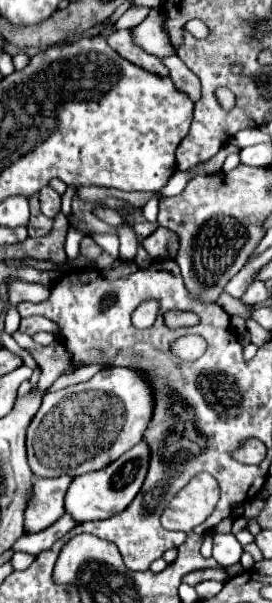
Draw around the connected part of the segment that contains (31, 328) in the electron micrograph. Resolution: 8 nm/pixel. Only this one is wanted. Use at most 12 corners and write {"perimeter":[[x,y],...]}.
{"perimeter":[[25,317],[21,319],[19,331],[35,335],[49,331],[55,337],[59,329],[47,317]]}

